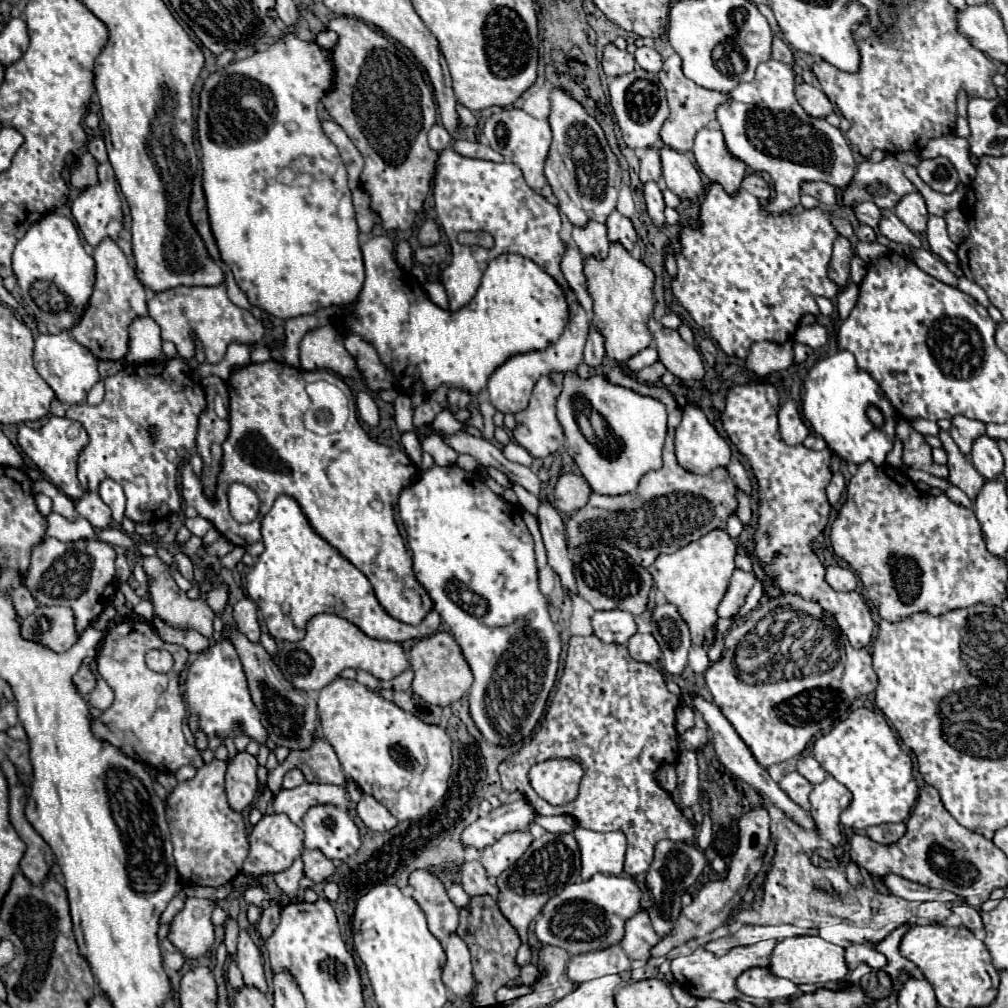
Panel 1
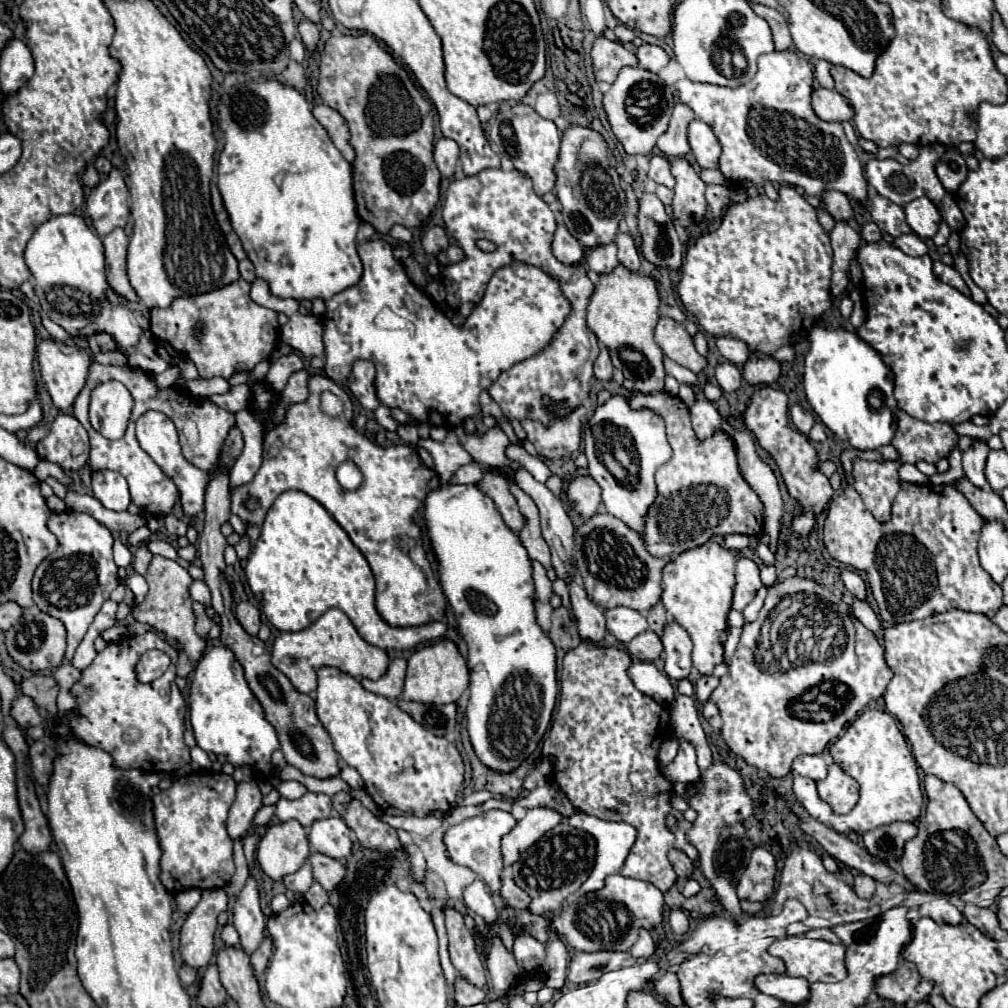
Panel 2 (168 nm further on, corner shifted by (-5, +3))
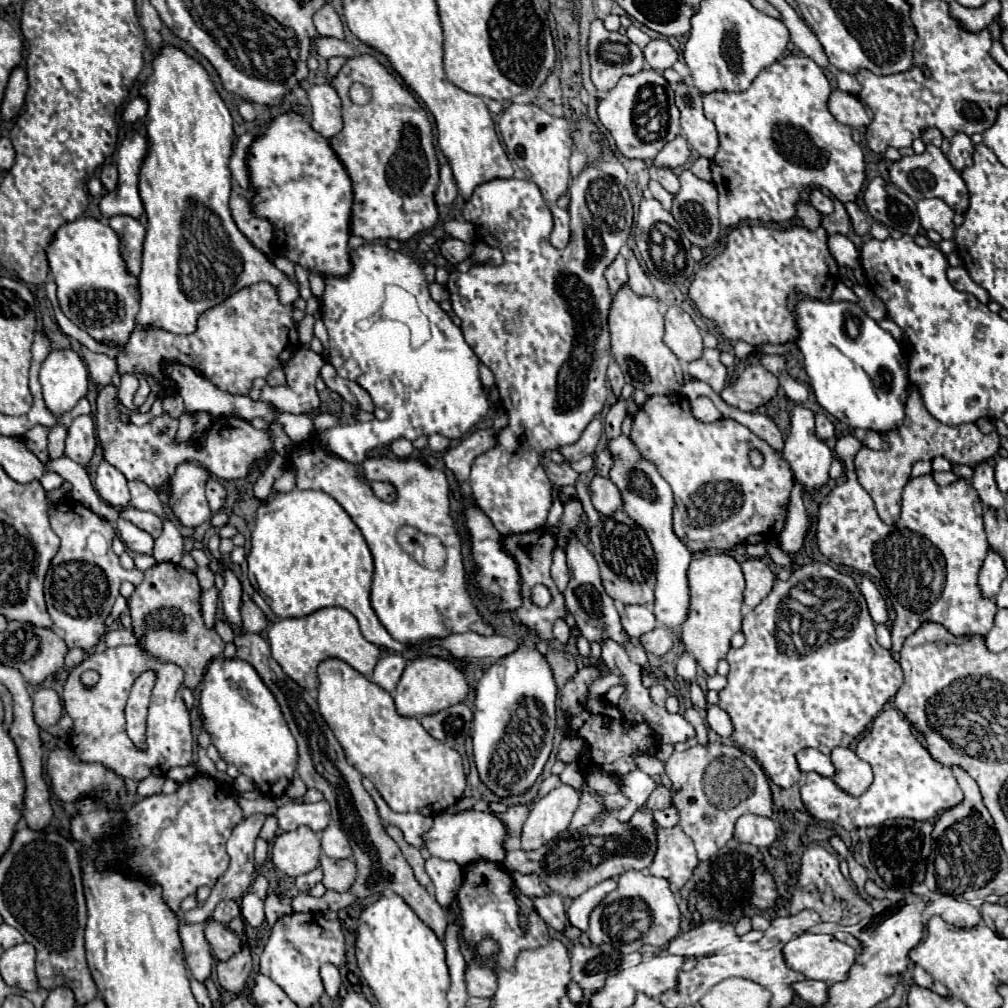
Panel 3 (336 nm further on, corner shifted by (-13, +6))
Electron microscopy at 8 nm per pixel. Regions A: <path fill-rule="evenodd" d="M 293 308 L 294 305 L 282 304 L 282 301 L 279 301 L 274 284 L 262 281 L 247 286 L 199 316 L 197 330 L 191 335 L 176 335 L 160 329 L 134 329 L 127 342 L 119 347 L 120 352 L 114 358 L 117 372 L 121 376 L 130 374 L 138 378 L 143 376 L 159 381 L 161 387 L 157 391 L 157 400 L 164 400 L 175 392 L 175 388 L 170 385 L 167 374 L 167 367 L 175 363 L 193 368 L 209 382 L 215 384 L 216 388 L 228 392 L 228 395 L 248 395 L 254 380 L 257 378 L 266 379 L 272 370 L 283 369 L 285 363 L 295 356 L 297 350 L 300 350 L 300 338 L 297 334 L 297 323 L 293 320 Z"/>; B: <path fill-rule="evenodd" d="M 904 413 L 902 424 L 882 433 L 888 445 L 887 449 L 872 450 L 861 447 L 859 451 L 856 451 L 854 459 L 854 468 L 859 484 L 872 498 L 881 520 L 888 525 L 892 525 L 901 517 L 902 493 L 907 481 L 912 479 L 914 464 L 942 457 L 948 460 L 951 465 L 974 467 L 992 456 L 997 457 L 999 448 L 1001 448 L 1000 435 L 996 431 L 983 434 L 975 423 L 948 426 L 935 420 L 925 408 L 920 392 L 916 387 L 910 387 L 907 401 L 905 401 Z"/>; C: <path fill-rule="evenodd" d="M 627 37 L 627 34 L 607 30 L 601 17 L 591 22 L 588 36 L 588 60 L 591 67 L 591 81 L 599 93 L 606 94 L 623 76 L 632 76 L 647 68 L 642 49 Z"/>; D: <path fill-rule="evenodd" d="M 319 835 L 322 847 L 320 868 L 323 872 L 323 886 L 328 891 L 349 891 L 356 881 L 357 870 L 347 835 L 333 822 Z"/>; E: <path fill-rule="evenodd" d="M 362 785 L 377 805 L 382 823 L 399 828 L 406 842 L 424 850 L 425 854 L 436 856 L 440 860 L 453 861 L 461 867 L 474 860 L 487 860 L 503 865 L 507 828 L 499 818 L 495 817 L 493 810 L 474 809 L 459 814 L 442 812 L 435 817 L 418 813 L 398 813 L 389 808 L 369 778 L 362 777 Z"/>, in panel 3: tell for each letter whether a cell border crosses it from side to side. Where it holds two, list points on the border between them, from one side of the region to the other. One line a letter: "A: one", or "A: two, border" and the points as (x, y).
A: one
B: one
C: one
D: two, border (322, 853), (337, 859), (352, 858)
E: two, border (432, 817), (431, 825), (420, 837), (423, 849)

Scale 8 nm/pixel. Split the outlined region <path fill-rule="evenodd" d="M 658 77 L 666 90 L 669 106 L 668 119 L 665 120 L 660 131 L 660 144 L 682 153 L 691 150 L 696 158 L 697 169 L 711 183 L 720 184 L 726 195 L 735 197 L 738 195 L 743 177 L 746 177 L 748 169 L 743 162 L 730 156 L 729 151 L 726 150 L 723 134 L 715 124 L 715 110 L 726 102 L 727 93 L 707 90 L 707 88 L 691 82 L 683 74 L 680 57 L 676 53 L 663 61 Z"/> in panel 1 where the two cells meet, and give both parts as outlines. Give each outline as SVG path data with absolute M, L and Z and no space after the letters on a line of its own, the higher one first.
M676 53L663 61L658 77L666 90L669 106L668 119L665 120L660 131L660 144L669 146L677 152L690 152L693 148L696 133L702 128L707 128L708 125L715 124L715 110L726 102L727 93L707 90L707 88L702 88L702 86L691 82L683 74L680 57Z
M708 125L707 128L702 128L696 133L692 152L696 158L697 169L711 183L720 184L726 195L731 197L738 195L748 169L743 162L730 156L718 125Z

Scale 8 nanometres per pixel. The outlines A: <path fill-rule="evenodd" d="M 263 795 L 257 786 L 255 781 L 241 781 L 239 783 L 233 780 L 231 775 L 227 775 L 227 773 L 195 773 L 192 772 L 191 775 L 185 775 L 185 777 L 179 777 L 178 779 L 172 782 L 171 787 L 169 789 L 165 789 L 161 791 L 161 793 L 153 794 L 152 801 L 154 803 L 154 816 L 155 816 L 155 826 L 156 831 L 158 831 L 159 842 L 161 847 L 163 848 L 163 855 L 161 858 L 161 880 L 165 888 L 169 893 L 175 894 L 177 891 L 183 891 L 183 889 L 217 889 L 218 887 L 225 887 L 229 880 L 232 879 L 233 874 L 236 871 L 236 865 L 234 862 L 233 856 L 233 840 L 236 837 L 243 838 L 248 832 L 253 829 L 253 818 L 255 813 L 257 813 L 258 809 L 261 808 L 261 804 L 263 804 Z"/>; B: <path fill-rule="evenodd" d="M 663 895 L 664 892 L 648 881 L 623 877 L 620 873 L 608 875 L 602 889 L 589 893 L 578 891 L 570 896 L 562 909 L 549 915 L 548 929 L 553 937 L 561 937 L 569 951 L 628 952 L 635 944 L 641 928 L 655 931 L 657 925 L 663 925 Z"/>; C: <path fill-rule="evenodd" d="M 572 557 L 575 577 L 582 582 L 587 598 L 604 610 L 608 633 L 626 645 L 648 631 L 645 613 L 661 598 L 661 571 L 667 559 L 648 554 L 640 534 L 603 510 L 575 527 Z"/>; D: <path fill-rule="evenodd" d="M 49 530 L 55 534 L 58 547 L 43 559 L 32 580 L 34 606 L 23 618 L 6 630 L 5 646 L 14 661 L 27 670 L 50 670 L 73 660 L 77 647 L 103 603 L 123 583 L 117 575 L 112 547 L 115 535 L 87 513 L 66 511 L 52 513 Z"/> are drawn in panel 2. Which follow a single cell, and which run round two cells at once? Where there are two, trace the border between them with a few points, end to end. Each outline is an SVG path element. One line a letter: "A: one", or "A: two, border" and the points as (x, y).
A: two, border (237, 783), (235, 785), (234, 799), (228, 809), (226, 819), (226, 830), (232, 841)
B: one
C: two, border (604, 610), (612, 606), (622, 605), (644, 613)
D: two, border (33, 606), (56, 616), (64, 625), (66, 638), (63, 658), (65, 660)

